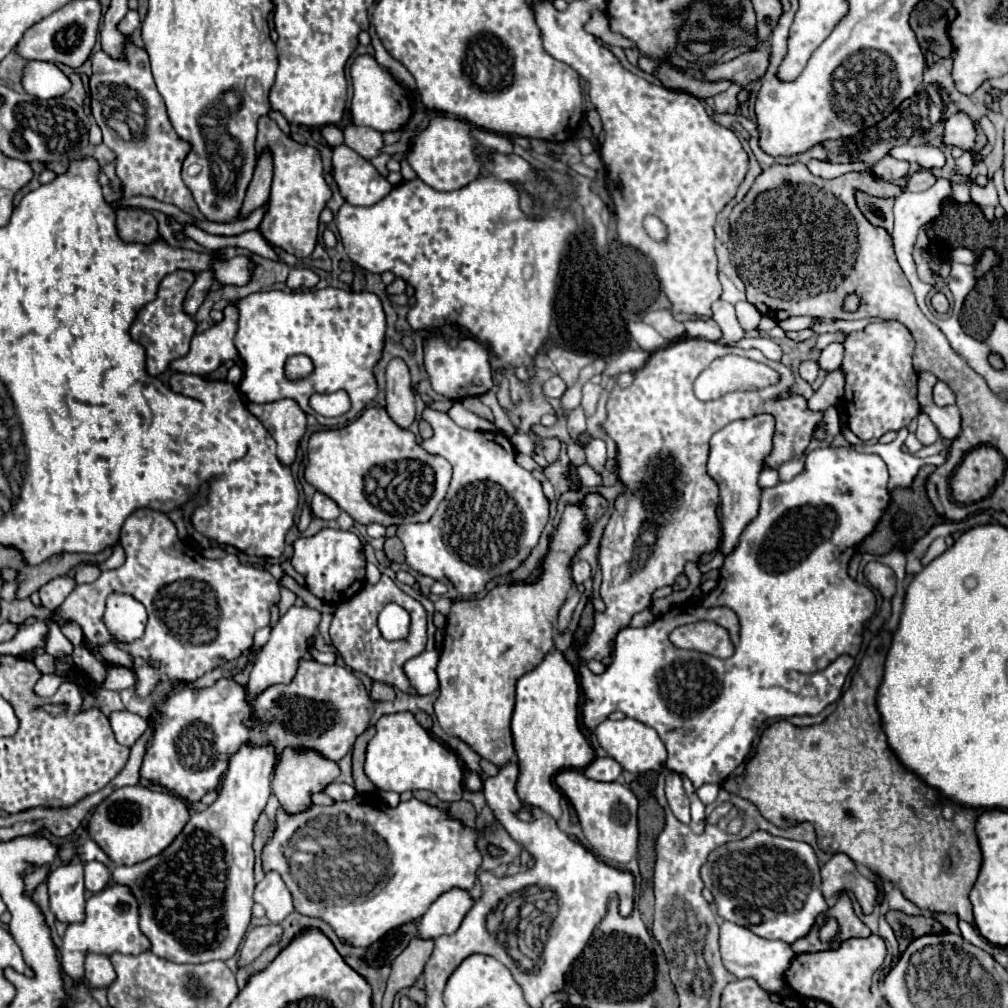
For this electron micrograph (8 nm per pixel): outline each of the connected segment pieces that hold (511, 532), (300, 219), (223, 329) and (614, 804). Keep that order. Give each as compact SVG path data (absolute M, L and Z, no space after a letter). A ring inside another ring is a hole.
M424 408L422 418L430 422L434 428L434 438L424 440L422 448L430 454L444 456L452 466L452 482L446 498L440 502L436 514L426 524L408 524L398 526L398 538L406 548L406 564L418 574L430 576L434 580L448 578L456 590L464 596L474 596L486 588L490 580L496 576L504 576L514 572L538 544L538 538L548 522L548 500L542 494L540 482L532 472L524 470L514 460L514 446L502 432L474 432L460 428L446 412L436 412L432 408Z
M262 116L258 120L256 150L262 152L262 148L266 146L274 154L274 182L270 192L270 210L266 212L258 230L270 244L280 246L296 258L306 258L316 246L320 212L332 196L322 176L322 162L318 150L292 142L288 136L282 134L282 130L270 116Z
M230 304L224 310L224 320L202 334L194 334L190 342L190 352L184 358L172 362L170 368L184 374L206 376L214 372L224 360L234 360L236 364L241 365L242 361L234 348L236 320L238 320L238 312Z
M564 770L556 776L556 786L564 792L564 796L572 802L582 832L590 842L592 850L604 860L616 860L620 864L628 864L638 854L638 800L626 784L618 782L596 782L586 778L578 770Z

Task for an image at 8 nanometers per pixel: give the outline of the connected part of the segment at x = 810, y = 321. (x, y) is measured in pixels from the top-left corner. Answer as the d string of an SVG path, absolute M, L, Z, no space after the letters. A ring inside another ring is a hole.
M798 316L779 321L778 326L782 328L785 332L788 332L803 330L819 323L820 321L818 318Z

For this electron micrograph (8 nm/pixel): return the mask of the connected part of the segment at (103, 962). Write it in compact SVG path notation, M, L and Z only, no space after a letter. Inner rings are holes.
M86 956L86 980L92 988L108 988L116 980L116 972L108 956Z

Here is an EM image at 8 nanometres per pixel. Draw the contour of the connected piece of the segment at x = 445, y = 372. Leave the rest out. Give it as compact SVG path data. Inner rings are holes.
M436 336L426 342L424 346L424 366L430 376L430 384L434 392L450 398L450 400L464 400L470 396L482 396L492 388L492 370L488 364L488 350L470 336L460 338L460 346L452 348L442 336Z

